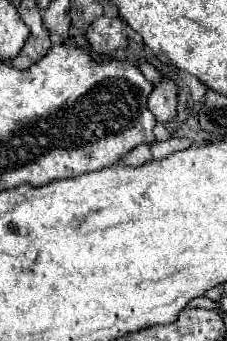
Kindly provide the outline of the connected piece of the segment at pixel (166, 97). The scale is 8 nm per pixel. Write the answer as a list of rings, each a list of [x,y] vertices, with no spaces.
[[[162,77],[162,81],[158,81],[148,95],[148,107],[158,123],[168,123],[176,115],[176,91],[176,83]]]

